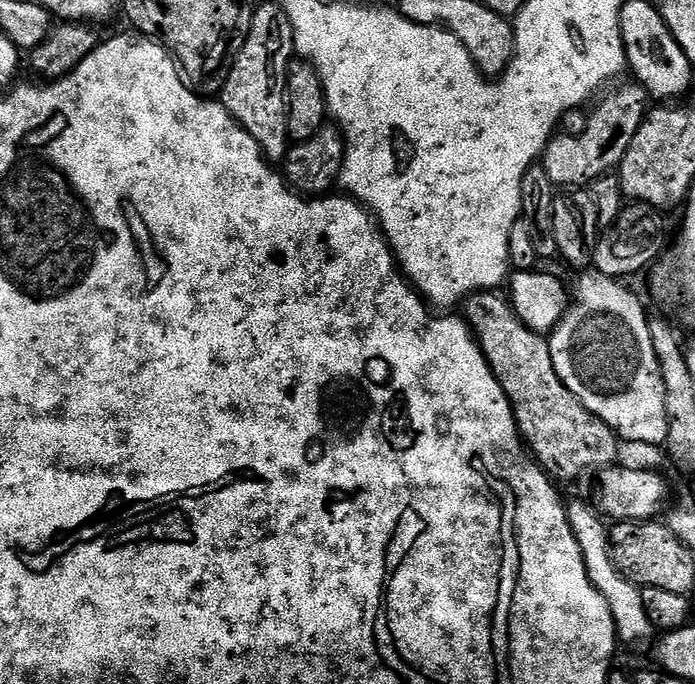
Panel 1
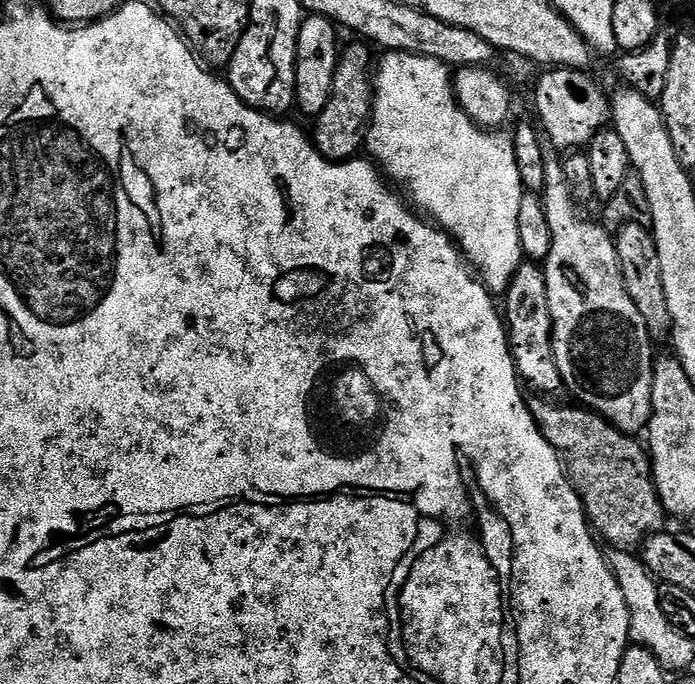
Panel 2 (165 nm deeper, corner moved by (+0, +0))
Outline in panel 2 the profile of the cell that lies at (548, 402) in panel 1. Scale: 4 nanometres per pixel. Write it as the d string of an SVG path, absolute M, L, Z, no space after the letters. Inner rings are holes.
M536 398L530 407L538 430L564 461L564 471L584 503L589 525L605 536L613 549L636 552L665 527L666 513L652 481L652 462L645 445L609 424L603 416L583 407L559 408Z

